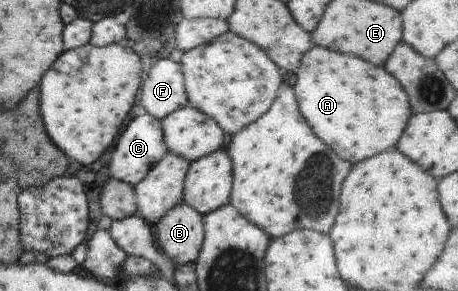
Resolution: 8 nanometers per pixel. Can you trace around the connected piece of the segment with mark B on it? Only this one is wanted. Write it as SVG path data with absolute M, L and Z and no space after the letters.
M180 203L156 224L158 243L174 265L195 263L205 234L203 219L201 213Z

